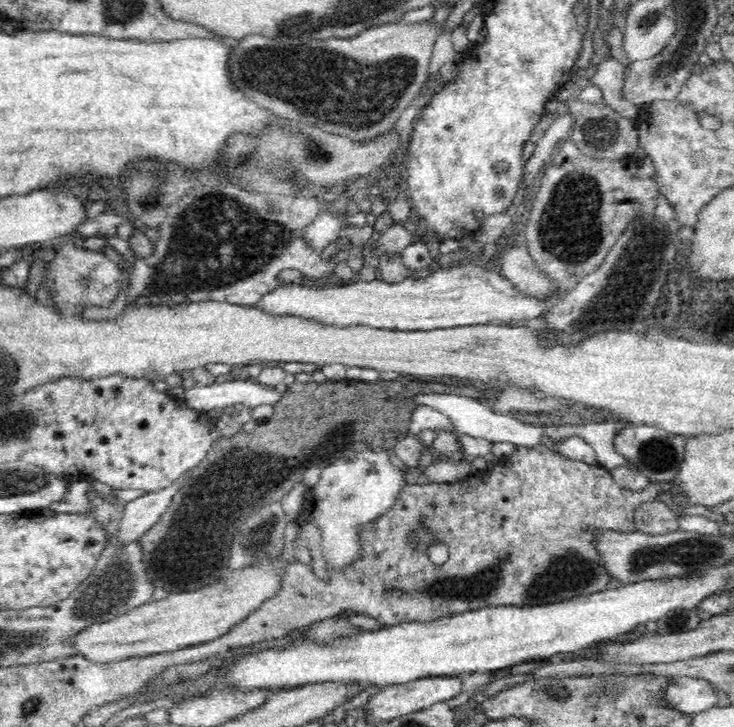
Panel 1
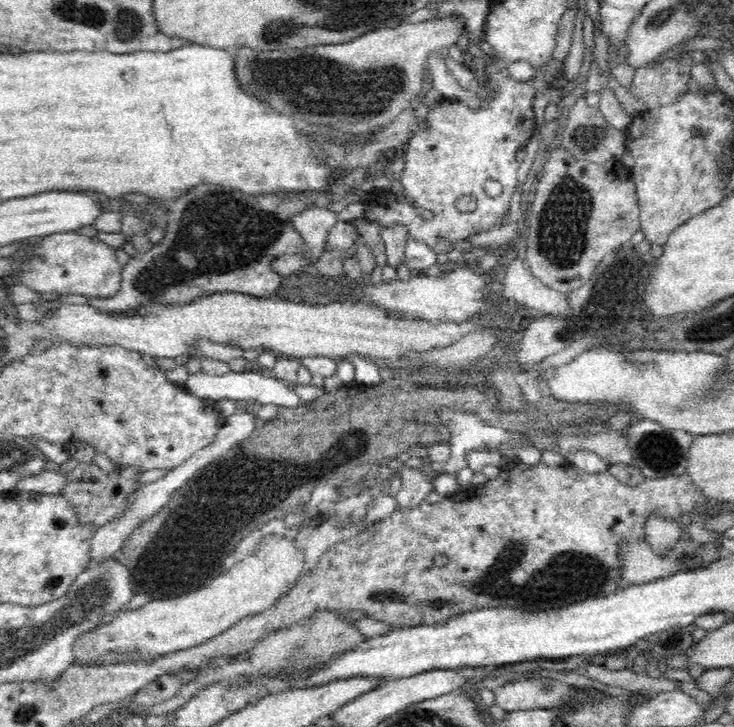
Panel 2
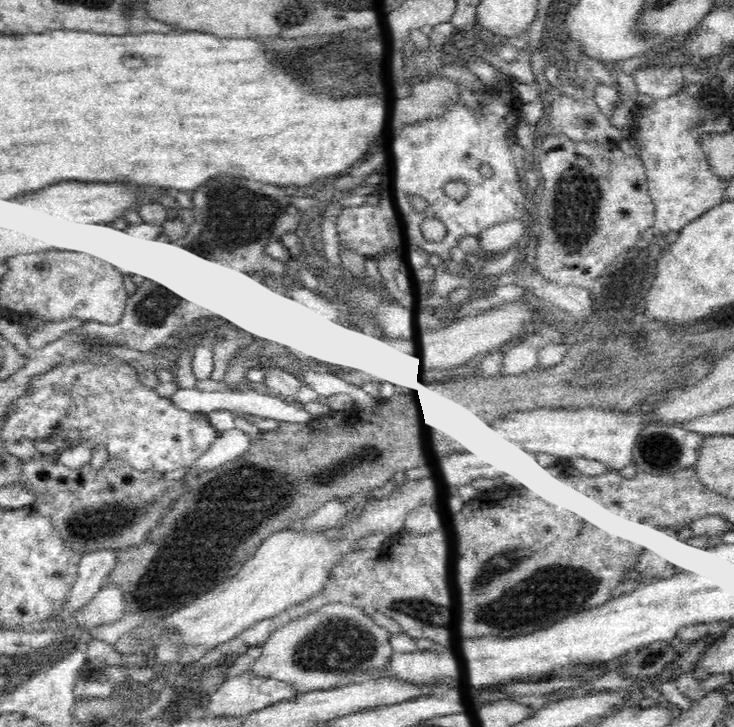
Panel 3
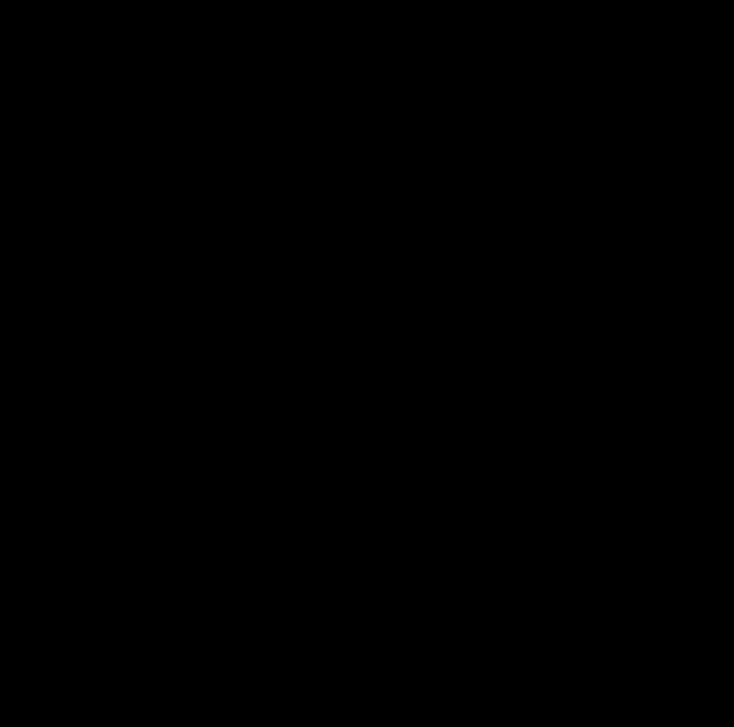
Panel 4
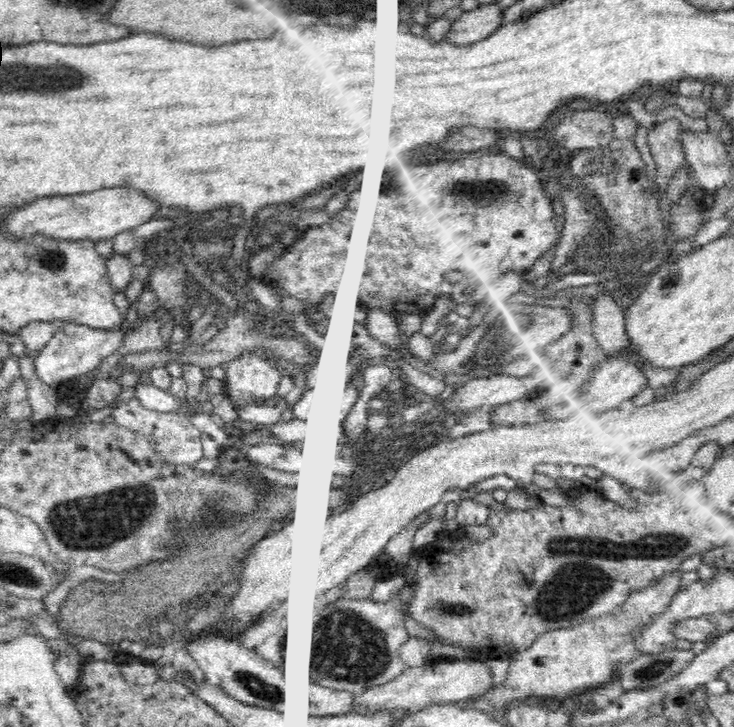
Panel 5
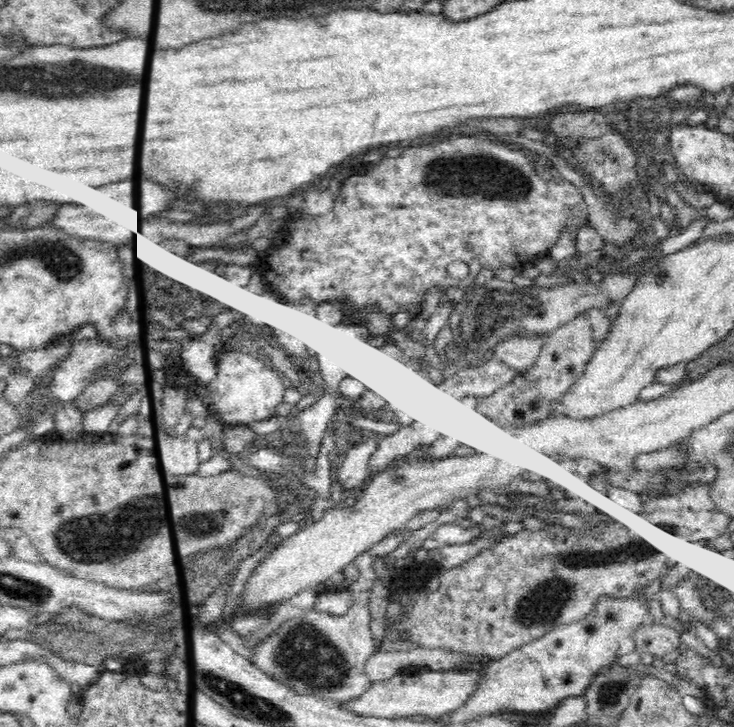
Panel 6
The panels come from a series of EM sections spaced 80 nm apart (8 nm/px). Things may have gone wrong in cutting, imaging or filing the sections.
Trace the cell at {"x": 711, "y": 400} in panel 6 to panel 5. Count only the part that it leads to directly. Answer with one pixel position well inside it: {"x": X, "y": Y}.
{"x": 329, "y": 554}

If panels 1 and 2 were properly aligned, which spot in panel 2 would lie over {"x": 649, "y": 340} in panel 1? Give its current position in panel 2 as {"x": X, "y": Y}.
{"x": 635, "y": 347}

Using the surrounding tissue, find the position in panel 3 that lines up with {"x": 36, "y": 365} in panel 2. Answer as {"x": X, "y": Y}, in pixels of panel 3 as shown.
{"x": 36, "y": 379}

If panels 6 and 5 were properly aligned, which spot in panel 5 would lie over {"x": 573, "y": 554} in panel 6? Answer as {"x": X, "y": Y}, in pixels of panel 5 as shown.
{"x": 591, "y": 547}

